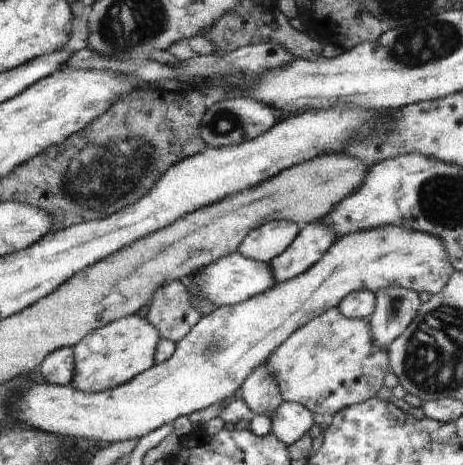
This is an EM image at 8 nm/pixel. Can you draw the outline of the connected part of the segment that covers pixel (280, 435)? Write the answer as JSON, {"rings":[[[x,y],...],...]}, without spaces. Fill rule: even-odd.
{"rings":[[[283,401],[269,418],[272,434],[287,446],[300,440],[315,424],[313,413],[308,408],[289,401]]]}

